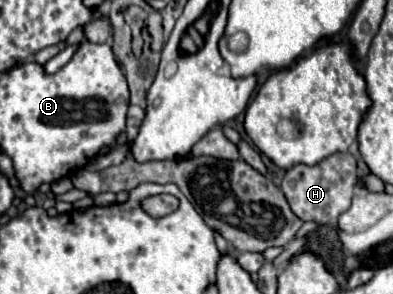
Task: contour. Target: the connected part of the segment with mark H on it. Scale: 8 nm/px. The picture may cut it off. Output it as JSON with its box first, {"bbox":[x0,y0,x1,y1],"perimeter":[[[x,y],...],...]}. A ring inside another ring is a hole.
{"bbox":[282,153,358,225],"perimeter":[[[334,153],[318,165],[294,165],[292,169],[288,169],[282,179],[282,191],[298,219],[302,219],[304,223],[312,221],[318,225],[328,225],[334,223],[338,215],[342,215],[350,207],[354,195],[352,191],[358,179],[356,171],[356,159],[350,153]]]}

